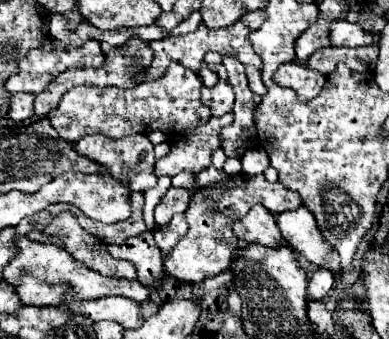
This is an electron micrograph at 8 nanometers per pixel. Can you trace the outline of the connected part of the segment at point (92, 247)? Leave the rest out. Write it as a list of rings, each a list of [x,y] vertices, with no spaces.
[[[63,212],[57,220],[53,220],[45,228],[45,234],[57,236],[63,242],[63,248],[75,260],[83,262],[87,268],[103,276],[129,278],[129,280],[137,278],[137,268],[127,260],[115,260],[99,238],[93,238],[77,224],[77,218],[71,212]]]

